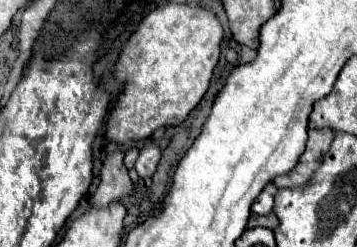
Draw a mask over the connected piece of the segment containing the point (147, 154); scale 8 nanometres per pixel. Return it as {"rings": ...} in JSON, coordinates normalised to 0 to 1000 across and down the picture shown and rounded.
{"rings":[[[409,583],[398,607],[392,607],[392,632],[387,632],[387,648],[381,648],[381,696],[387,696],[387,713],[392,721],[415,721],[415,713],[426,713],[431,696],[437,696],[437,672],[443,672],[443,656],[448,656],[448,632],[454,632],[454,615],[448,615],[448,599],[437,591],[437,583]]]}

